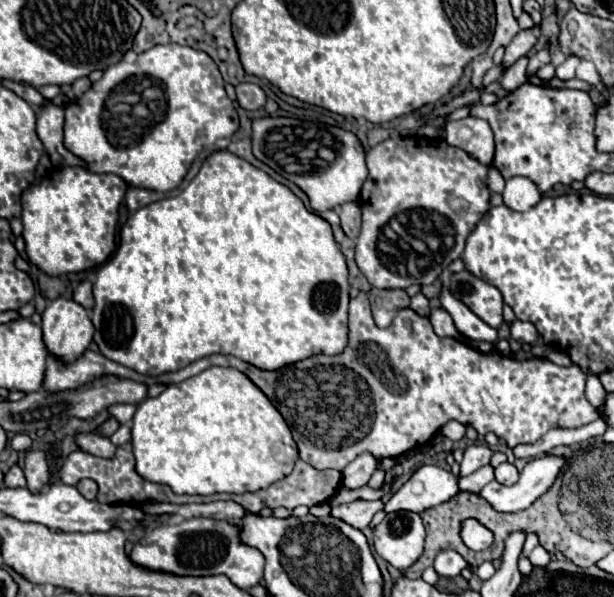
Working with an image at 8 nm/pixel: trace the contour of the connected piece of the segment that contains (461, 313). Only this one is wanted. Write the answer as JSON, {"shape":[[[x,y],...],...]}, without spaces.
{"shape":[[[448,287],[442,289],[442,293],[440,293],[440,303],[442,303],[442,307],[450,313],[450,317],[452,317],[452,321],[454,321],[456,329],[458,329],[462,335],[466,335],[466,337],[470,337],[470,339],[474,339],[474,341],[490,341],[490,343],[498,339],[498,337],[496,337],[496,329],[488,327],[480,317],[476,317],[460,299],[456,299],[456,297],[452,295],[452,291],[450,291]]]}

